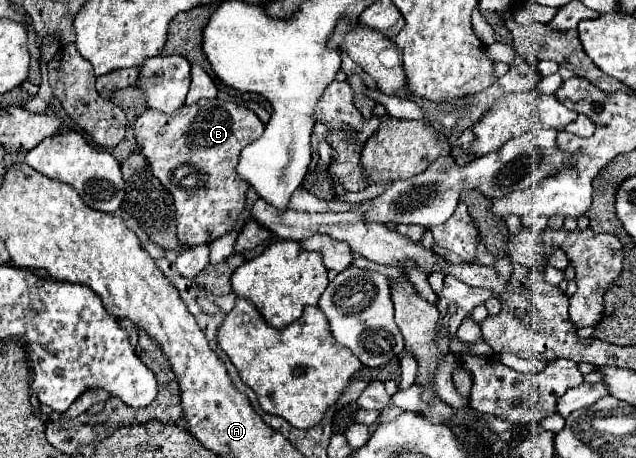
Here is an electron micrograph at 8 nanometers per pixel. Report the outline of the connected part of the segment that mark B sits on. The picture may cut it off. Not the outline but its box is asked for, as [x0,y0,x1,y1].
[134,99,264,245]

